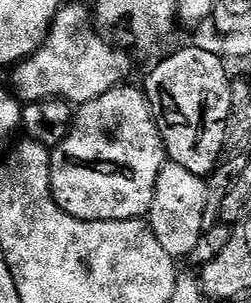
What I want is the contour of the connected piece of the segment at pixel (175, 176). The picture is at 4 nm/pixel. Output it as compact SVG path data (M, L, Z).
M167 161L157 176L157 188L153 196L153 204L149 215L151 231L161 240L161 248L169 252L169 256L182 260L186 254L191 254L199 246L199 241L205 237L203 221L205 220L205 200L207 199L207 184L198 178L189 168L181 168L181 164Z

